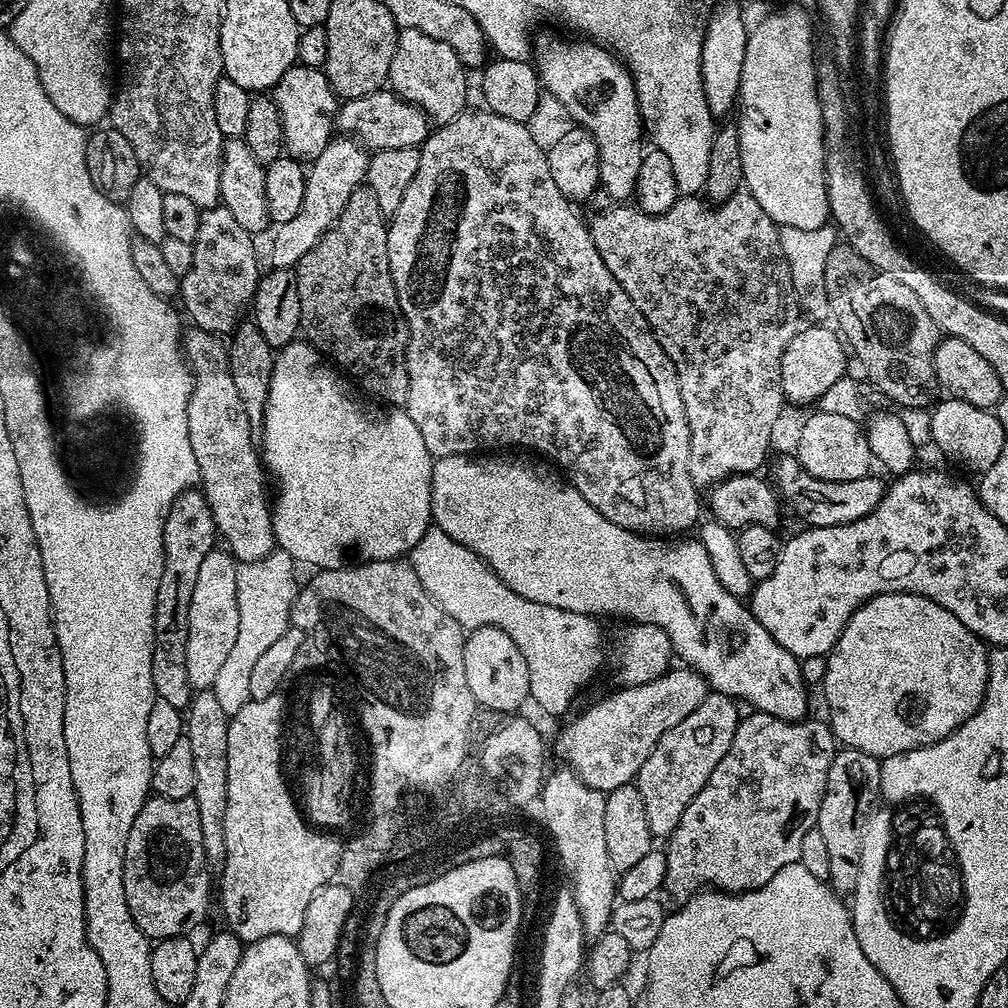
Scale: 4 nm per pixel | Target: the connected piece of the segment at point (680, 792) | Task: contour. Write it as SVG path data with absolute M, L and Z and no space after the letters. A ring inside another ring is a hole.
M709 691L702 706L698 706L694 714L682 718L682 722L678 722L674 730L666 730L666 734L662 734L662 738L654 746L650 758L646 758L635 783L642 794L642 802L646 802L646 814L653 837L667 838L672 835L676 821L686 810L694 794L698 794L698 790L704 785L705 769L713 768L722 754L730 750L730 742L734 742L734 730L742 719L742 712L736 707L738 704L733 697ZM658 819L665 820L665 824Z

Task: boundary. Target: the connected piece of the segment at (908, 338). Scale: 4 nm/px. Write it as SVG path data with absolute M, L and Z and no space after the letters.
M840 242L834 250L830 250L830 258L826 258L826 294L830 298L831 315L836 316L835 323L850 349L851 355L860 359L866 375L872 384L888 400L900 404L901 409L928 408L933 403L932 395L937 395L938 385L934 374L934 350L940 345L942 333L940 327L926 314L922 302L898 278L890 278L890 274L882 274L862 254L858 254L850 245Z

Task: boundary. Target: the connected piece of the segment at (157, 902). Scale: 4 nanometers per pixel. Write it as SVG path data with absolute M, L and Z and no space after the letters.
M158 795L149 798L142 810L138 810L138 818L134 818L134 826L130 826L130 838L126 838L124 885L126 906L130 906L134 926L152 942L192 934L208 914L208 871L210 865L204 858L202 822L198 818L196 799L187 796L175 800Z

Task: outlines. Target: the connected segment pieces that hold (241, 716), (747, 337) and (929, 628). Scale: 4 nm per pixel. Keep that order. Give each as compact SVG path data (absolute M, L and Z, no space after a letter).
M258 698L248 700L238 714L230 717L228 722L228 733L226 734L226 746L228 747L228 773L226 774L226 858L222 865L224 873L220 876L220 904L224 907L224 916L228 919L227 931L233 932L245 945L252 944L262 938L271 936L290 936L296 938L302 930L306 918L306 905L310 898L313 898L320 887L320 881L329 876L329 873L336 866L337 846L331 840L320 839L320 836L312 835L312 832L305 831L304 824L296 820L296 812L292 812L292 804L288 804L288 792L284 792L286 782L280 776L280 769L277 767L277 752L279 735L281 700L270 698Z
M741 190L731 196L724 204L713 206L699 195L681 196L666 210L666 214L646 214L635 206L609 206L595 213L593 220L587 221L588 233L602 258L606 270L614 274L618 286L626 290L630 302L638 306L642 318L652 327L652 333L658 338L662 350L670 358L676 371L678 386L682 394L682 406L686 410L686 422L690 426L690 478L697 489L708 490L714 484L721 484L737 474L748 474L760 470L768 456L768 447L772 444L772 435L776 432L776 423L786 409L784 391L782 390L782 354L790 346L790 338L802 327L800 303L794 294L794 282L790 278L790 266L786 254L782 254L780 245L780 228L747 190Z
M909 592L882 594L865 602L853 614L850 622L846 622L838 642L832 647L832 651L828 653L826 659L828 664L822 690L824 690L824 700L828 703L828 716L826 715L828 727L832 729L832 733L843 747L862 750L877 758L918 750L922 746L930 746L938 743L942 738L946 738L951 732L958 730L958 726L962 726L962 722L966 722L980 709L980 705L984 702L984 691L988 685L988 648L985 641L975 636L970 630L966 630L966 626L962 626L962 622L958 622L958 618L954 618L954 614L950 614L950 610L942 610L942 606L938 606L938 602L930 602L924 596L915 596Z

